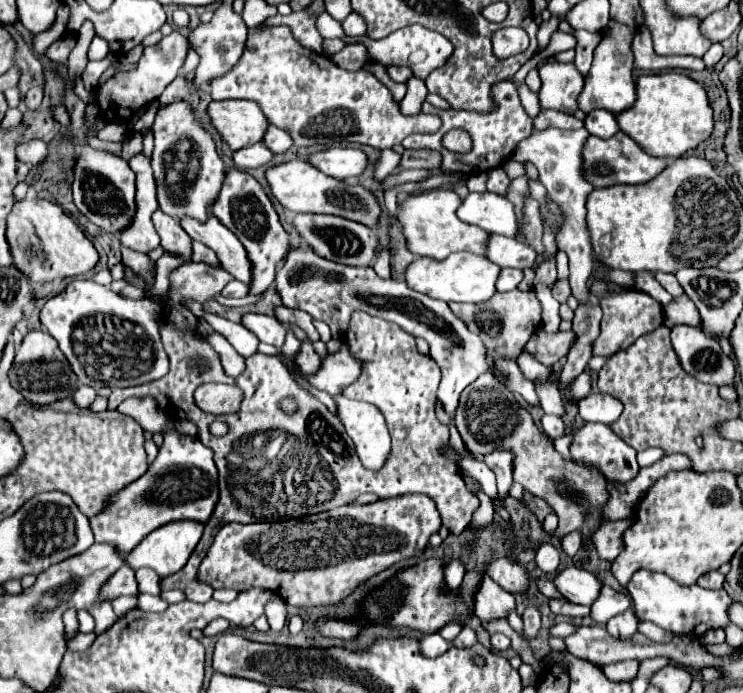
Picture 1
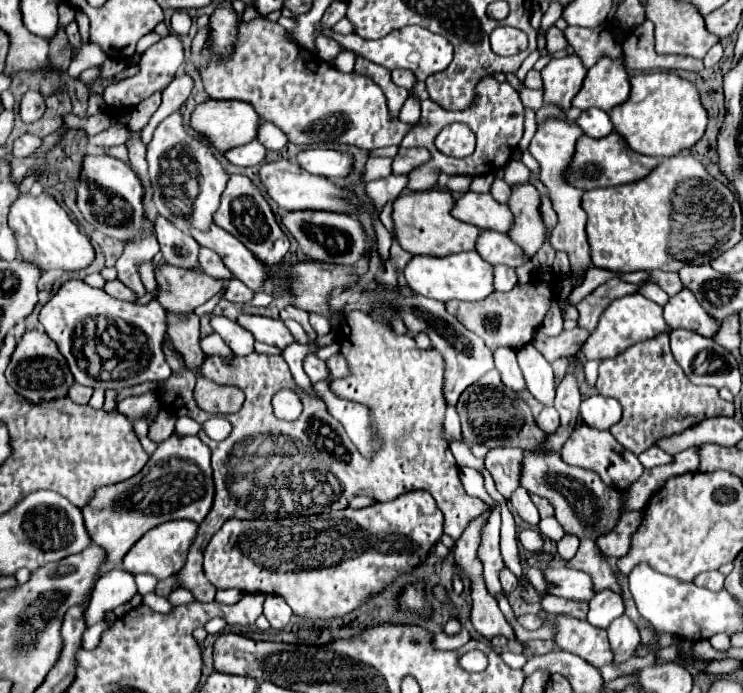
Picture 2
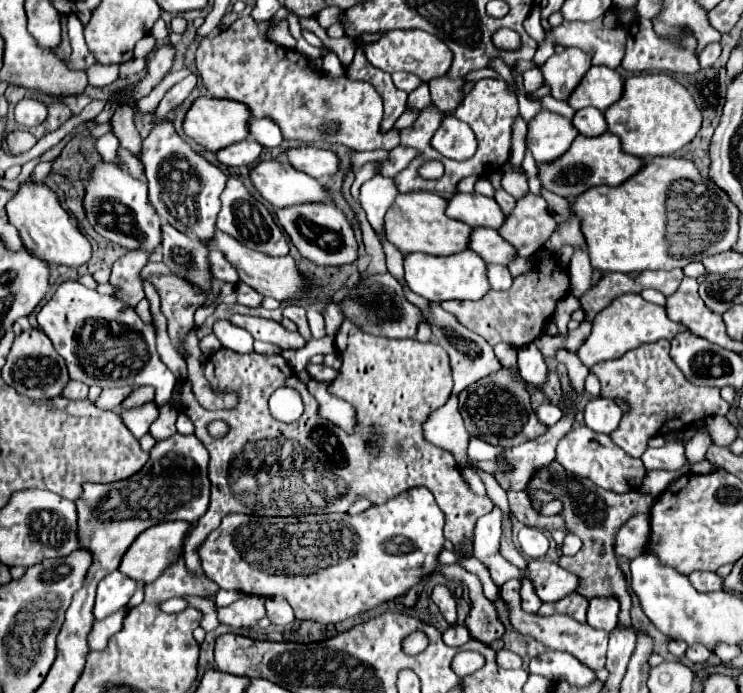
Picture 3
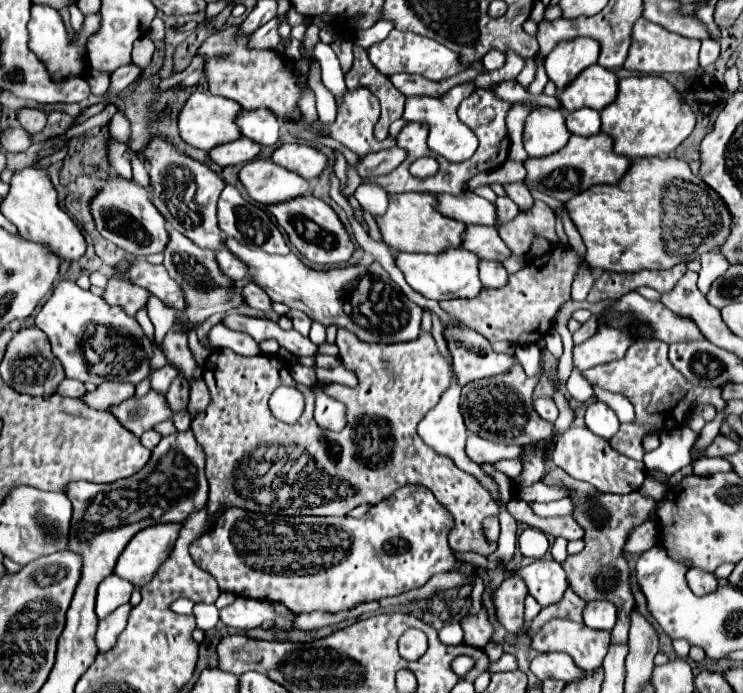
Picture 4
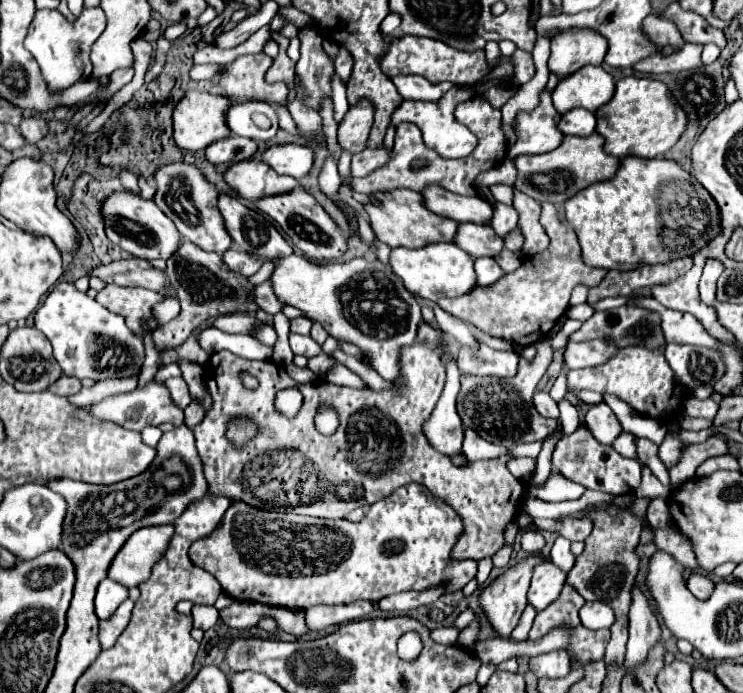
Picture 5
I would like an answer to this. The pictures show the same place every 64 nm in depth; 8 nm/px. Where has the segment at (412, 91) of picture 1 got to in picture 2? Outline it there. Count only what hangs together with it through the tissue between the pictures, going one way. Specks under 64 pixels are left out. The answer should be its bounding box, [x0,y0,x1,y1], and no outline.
[398,92,420,126]

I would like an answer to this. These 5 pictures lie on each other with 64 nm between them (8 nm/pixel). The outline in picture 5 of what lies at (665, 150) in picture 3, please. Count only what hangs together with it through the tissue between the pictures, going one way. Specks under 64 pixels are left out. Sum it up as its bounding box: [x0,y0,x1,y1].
[596,78,686,158]

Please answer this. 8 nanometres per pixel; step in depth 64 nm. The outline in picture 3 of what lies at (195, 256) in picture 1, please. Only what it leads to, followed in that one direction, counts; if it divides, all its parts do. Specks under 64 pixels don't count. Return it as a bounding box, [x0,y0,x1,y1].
[210,250,240,282]

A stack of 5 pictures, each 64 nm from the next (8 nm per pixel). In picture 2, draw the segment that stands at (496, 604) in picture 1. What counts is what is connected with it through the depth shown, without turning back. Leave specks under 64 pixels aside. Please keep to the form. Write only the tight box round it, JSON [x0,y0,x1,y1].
[478,502,506,595]

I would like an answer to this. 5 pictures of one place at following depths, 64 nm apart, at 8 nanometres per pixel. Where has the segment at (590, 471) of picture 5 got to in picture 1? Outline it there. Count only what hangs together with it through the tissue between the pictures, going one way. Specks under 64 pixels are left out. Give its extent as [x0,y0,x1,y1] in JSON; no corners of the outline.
[570,424,640,484]

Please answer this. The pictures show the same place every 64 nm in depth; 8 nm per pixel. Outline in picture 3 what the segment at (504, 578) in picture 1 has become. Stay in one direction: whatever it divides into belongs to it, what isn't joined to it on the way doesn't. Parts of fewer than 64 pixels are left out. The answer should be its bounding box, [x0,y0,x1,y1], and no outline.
[500,580,608,670]

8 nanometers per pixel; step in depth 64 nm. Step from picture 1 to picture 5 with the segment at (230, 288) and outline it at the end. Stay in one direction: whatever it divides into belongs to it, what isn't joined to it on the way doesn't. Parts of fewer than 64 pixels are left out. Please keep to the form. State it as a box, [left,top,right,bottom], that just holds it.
[254,280,284,314]

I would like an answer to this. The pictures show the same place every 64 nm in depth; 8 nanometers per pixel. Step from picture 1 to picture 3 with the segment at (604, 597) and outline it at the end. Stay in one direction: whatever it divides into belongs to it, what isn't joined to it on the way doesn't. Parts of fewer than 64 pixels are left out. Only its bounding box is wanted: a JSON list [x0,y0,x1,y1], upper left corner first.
[588,598,618,632]

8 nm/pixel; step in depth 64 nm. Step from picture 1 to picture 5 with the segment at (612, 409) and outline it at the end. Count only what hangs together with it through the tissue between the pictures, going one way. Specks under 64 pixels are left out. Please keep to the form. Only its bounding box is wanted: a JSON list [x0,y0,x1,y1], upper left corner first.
[586,404,622,446]

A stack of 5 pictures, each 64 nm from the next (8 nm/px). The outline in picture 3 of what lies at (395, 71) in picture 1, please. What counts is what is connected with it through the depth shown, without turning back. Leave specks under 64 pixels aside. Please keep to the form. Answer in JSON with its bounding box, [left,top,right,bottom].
[392,72,422,92]

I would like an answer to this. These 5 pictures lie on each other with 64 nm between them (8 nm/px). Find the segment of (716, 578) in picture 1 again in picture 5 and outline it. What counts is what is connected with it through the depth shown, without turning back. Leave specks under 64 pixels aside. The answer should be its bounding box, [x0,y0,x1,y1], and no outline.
[688,574,714,600]

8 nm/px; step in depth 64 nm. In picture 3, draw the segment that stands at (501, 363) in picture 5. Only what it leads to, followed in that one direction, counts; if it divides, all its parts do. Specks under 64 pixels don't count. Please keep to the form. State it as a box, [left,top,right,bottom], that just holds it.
[422,302,502,394]

